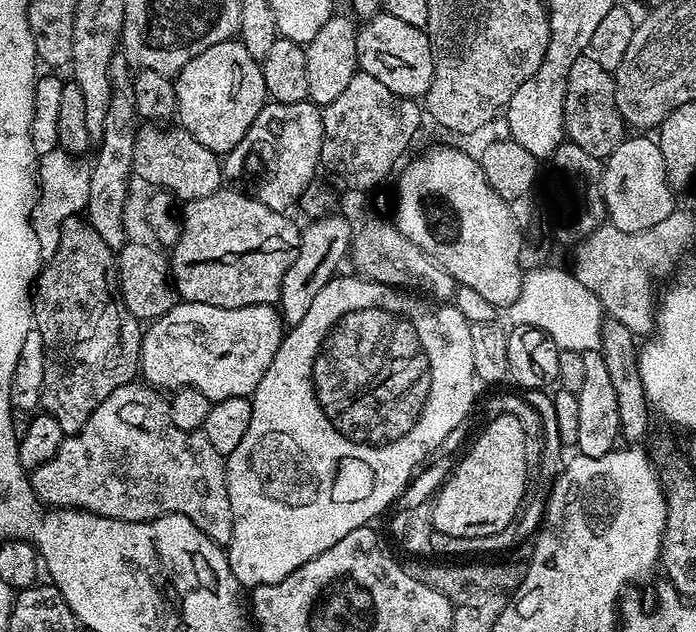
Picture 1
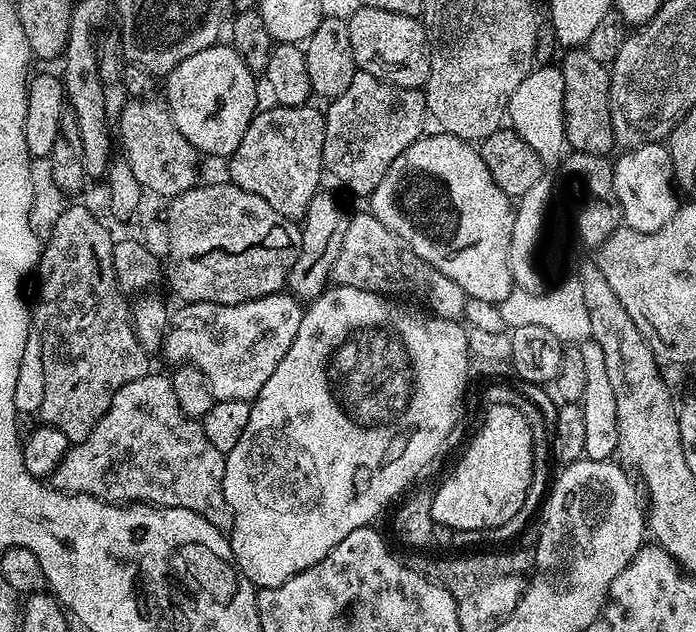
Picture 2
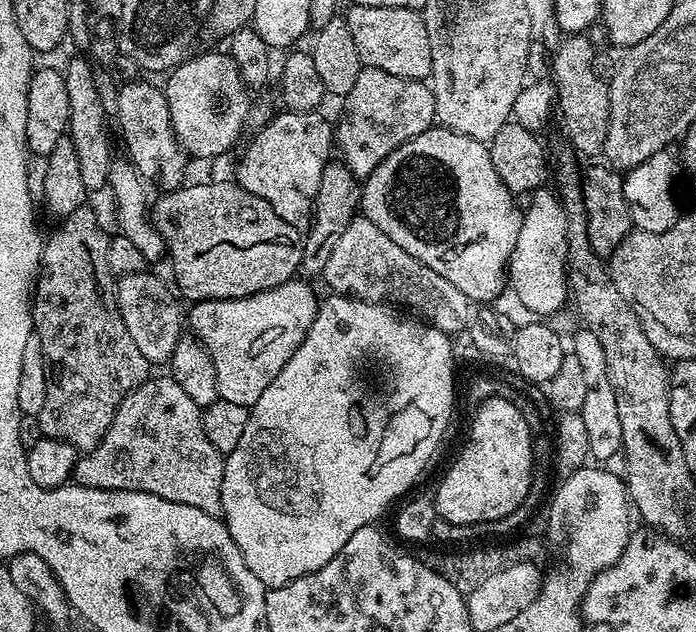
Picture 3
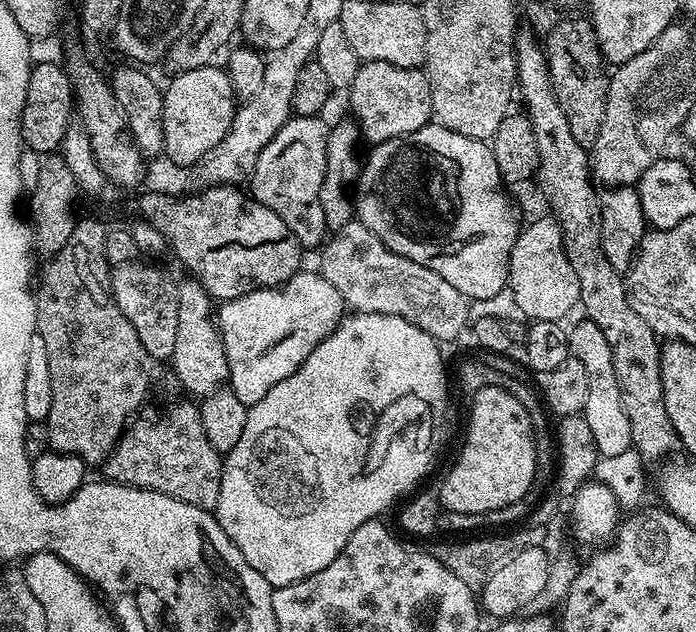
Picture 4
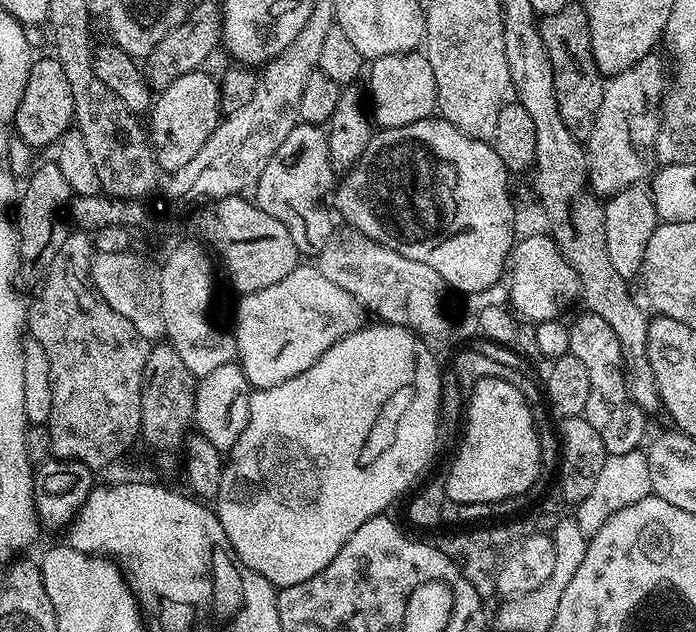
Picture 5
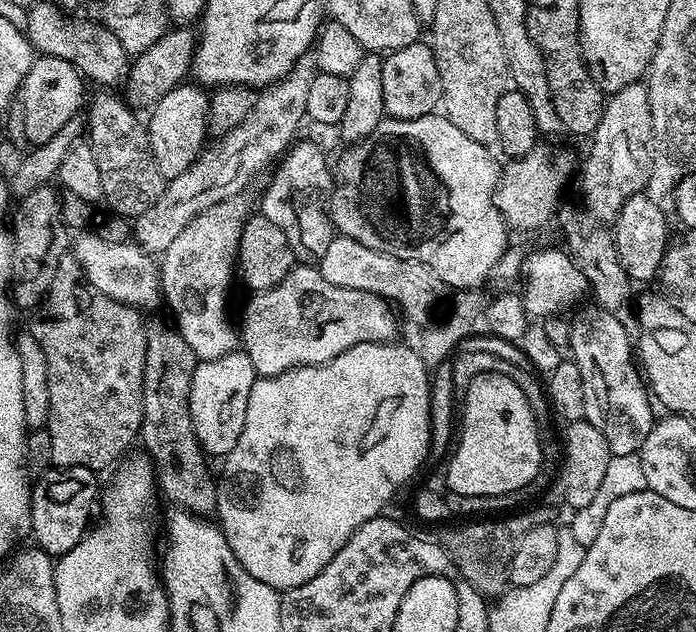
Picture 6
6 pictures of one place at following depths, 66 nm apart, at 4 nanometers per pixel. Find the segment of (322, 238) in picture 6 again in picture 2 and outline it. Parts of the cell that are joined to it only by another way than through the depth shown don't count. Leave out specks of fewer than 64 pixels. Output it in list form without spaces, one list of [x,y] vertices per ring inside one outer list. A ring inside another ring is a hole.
[[[271,106],[253,116],[238,150],[227,161],[231,183],[250,194],[258,194],[287,220],[303,221],[310,202],[321,187],[325,113],[313,106],[281,108]]]

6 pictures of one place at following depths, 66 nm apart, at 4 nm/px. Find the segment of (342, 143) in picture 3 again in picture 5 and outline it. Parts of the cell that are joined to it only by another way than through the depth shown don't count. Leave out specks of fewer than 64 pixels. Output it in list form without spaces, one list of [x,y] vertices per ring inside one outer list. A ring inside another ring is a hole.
[[[415,51],[402,55],[384,55],[371,61],[368,68],[368,88],[373,119],[379,127],[397,128],[429,119],[437,111],[437,86],[434,70],[425,53]]]

